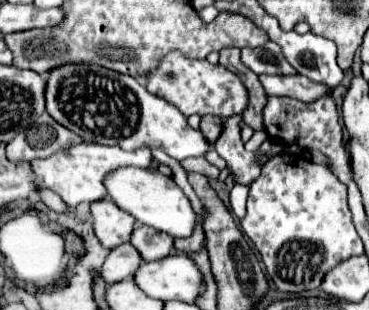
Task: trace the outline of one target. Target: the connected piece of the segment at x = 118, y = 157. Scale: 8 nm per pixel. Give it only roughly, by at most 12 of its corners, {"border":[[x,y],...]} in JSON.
{"border":[[82,141],[30,161],[68,207],[108,197],[102,179],[146,169],[146,147],[122,151]]}

